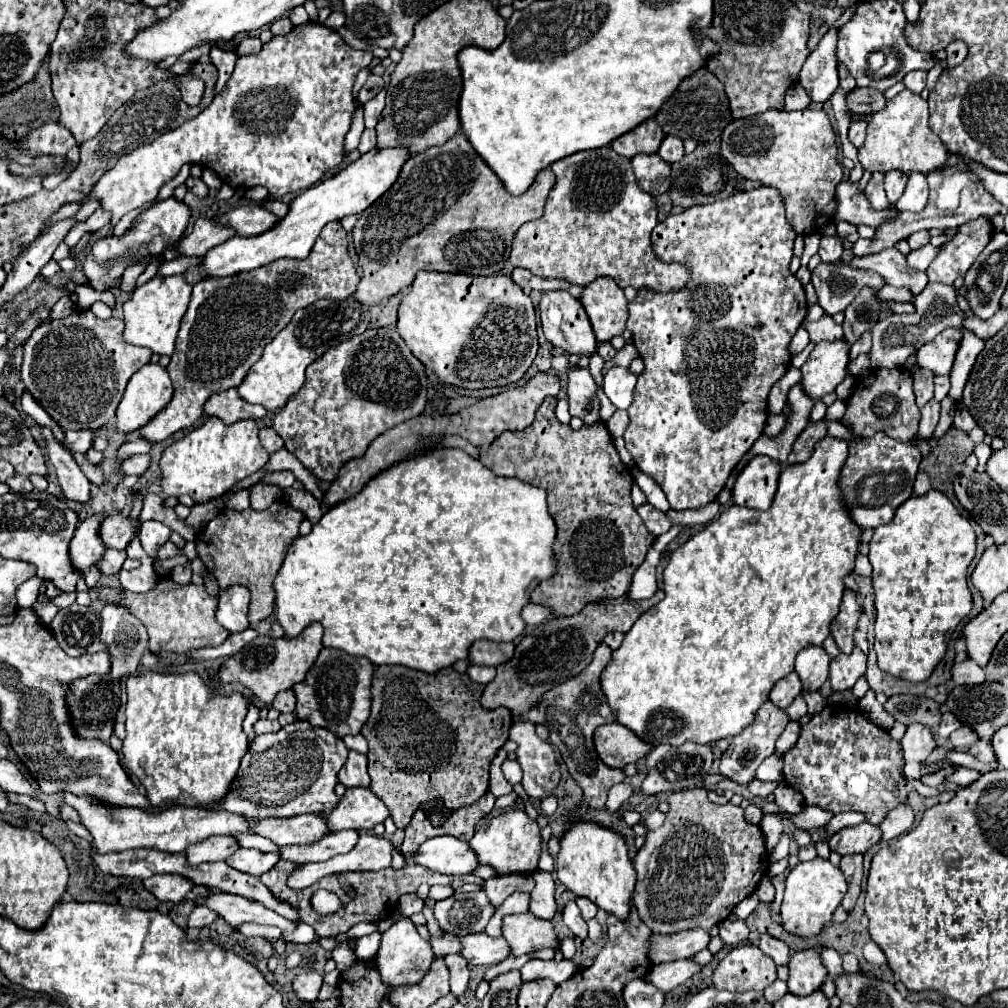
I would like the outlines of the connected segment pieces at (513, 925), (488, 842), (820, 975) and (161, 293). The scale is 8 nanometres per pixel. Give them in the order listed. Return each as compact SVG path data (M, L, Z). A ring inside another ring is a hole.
M511 914L503 918L503 938L511 946L511 958L519 958L539 948L555 946L553 924L531 914Z
M515 808L499 816L489 818L475 830L475 836L469 840L469 846L479 856L481 864L493 866L499 874L533 874L537 872L537 862L541 854L541 836L539 826L523 810Z
M813 948L793 952L787 966L789 966L787 986L789 986L789 992L797 996L807 996L815 992L827 978L827 970L821 964L817 950Z
M183 276L151 278L147 284L135 288L131 298L123 302L123 322L125 322L123 342L151 348L153 354L159 356L171 356L175 348L179 322L189 304L189 296L191 296L191 286L183 280Z

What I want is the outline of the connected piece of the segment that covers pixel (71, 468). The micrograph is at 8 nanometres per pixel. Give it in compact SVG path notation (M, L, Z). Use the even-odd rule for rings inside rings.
M39 426L39 430L41 430L41 440L45 442L49 464L53 466L53 470L57 474L57 480L63 488L63 494L71 502L87 502L91 482L85 478L85 474L77 466L73 454L67 452L65 446L53 436L49 426Z

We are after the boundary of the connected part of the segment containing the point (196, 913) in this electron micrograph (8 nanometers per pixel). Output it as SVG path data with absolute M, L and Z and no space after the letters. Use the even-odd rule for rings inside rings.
M199 904L199 906L195 906L195 910L189 916L189 928L205 928L207 924L211 924L217 918L219 916L213 910L209 910L207 906Z

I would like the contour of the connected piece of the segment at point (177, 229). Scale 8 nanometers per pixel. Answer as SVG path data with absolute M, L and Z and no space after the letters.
M169 196L167 200L159 200L151 208L143 210L121 238L109 236L109 238L97 240L83 262L83 272L89 280L89 286L99 292L109 290L109 286L123 274L123 270L127 266L143 260L149 254L163 254L167 248L173 246L175 240L179 240L183 236L189 216L191 216L189 206L181 200L177 200L175 196Z

